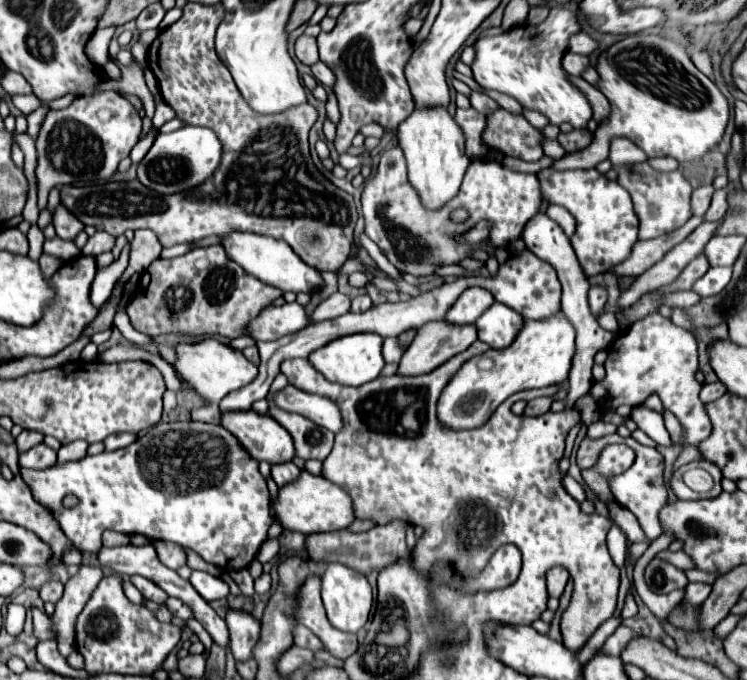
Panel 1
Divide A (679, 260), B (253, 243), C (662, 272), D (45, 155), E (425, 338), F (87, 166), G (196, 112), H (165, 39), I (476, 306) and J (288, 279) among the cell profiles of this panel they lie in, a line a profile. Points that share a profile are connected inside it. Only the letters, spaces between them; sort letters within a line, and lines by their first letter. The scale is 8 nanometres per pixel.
A C
B J
D F
E
G H
I

